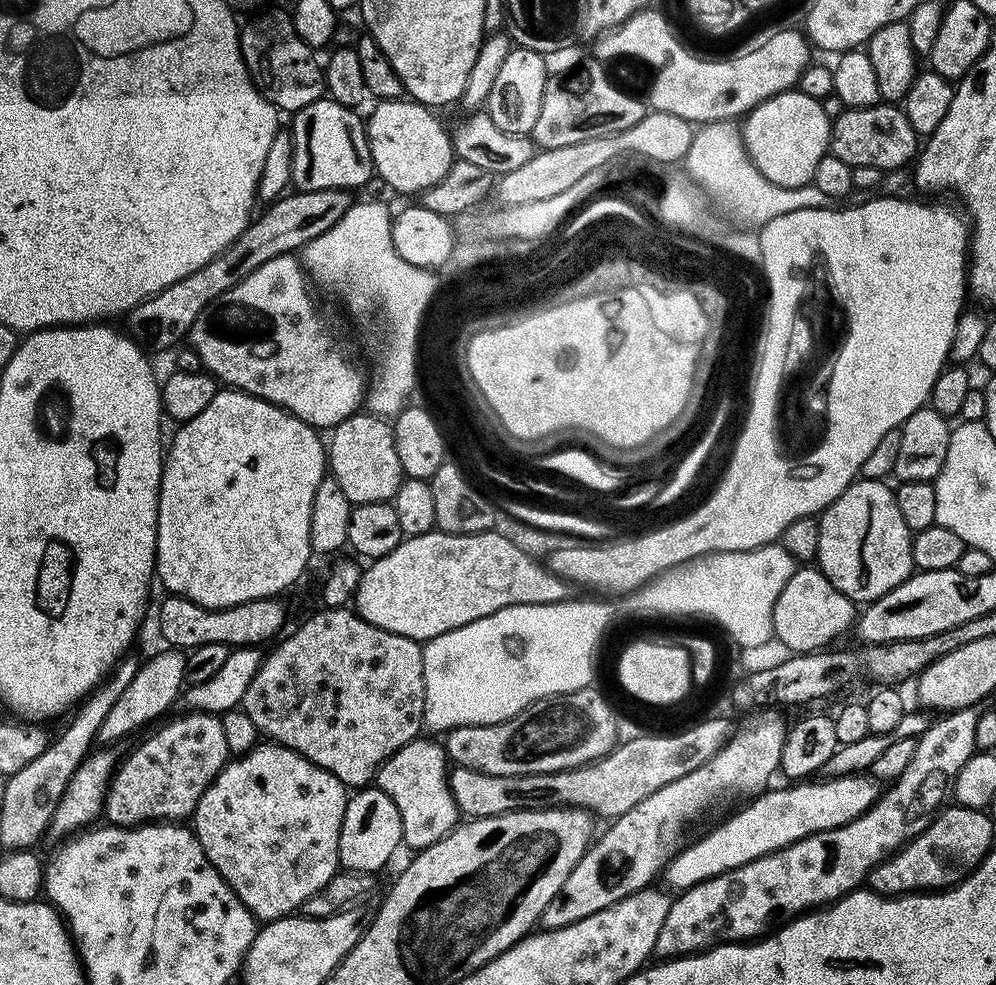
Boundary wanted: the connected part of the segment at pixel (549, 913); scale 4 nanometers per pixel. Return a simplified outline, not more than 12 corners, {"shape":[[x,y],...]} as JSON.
{"shape":[[764,713],[588,845],[540,915],[570,926],[641,892],[720,798],[762,792],[788,729]]}

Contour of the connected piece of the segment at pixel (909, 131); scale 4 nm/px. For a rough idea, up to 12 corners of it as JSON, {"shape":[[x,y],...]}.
{"shape":[[903,107],[845,108],[831,155],[892,174],[918,152]]}

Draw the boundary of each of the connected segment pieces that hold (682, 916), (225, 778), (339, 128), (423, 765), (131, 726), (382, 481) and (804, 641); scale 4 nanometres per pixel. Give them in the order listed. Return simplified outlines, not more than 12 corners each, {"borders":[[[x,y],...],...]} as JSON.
{"borders":[[[980,712],[919,735],[858,819],[679,893],[655,955],[759,940],[923,832]],[[281,744],[224,765],[190,827],[260,922],[341,871],[349,789]],[[330,98],[291,117],[293,189],[373,179],[361,113]],[[443,743],[389,756],[375,787],[398,806],[405,845],[438,842],[461,819]],[[185,653],[145,659],[110,709],[99,743],[147,729],[186,687]],[[361,410],[331,429],[327,471],[354,506],[406,477],[392,424]],[[800,566],[774,602],[789,653],[824,650],[857,605],[819,567]]]}

